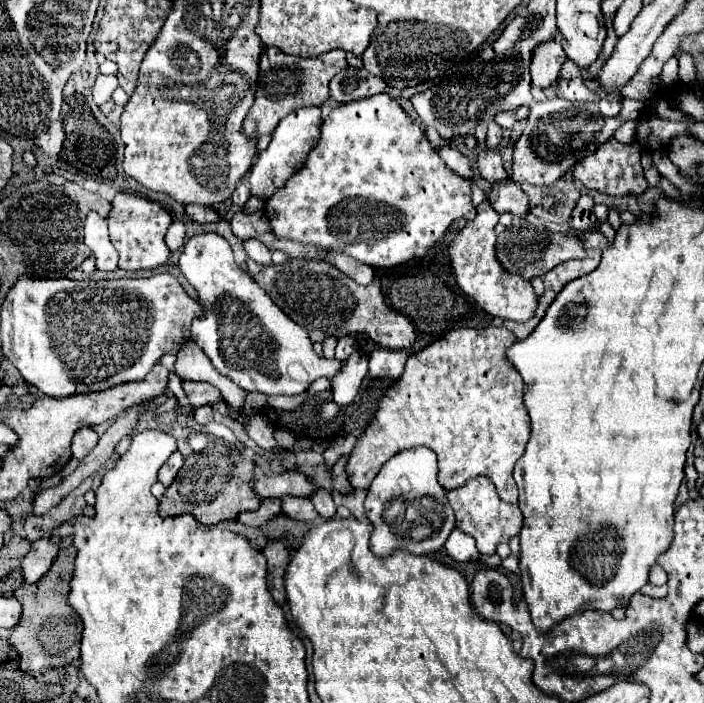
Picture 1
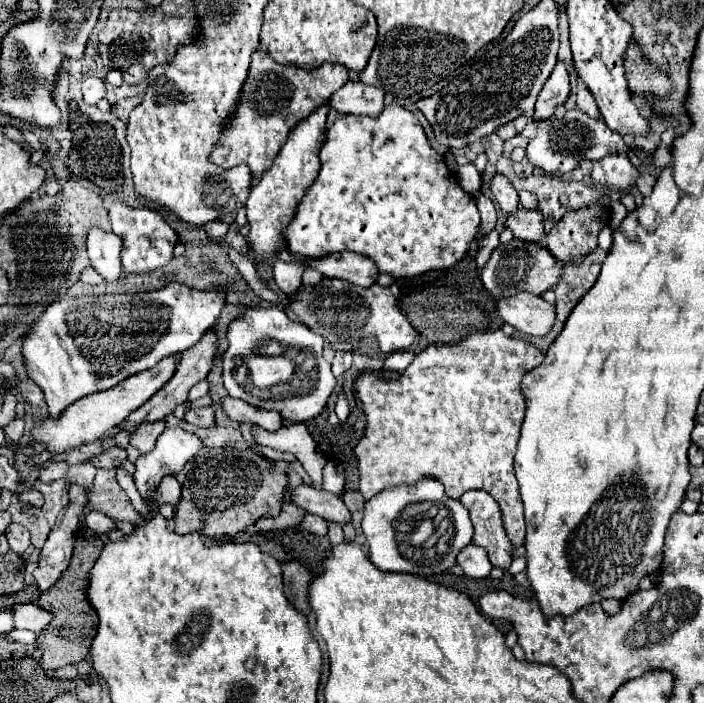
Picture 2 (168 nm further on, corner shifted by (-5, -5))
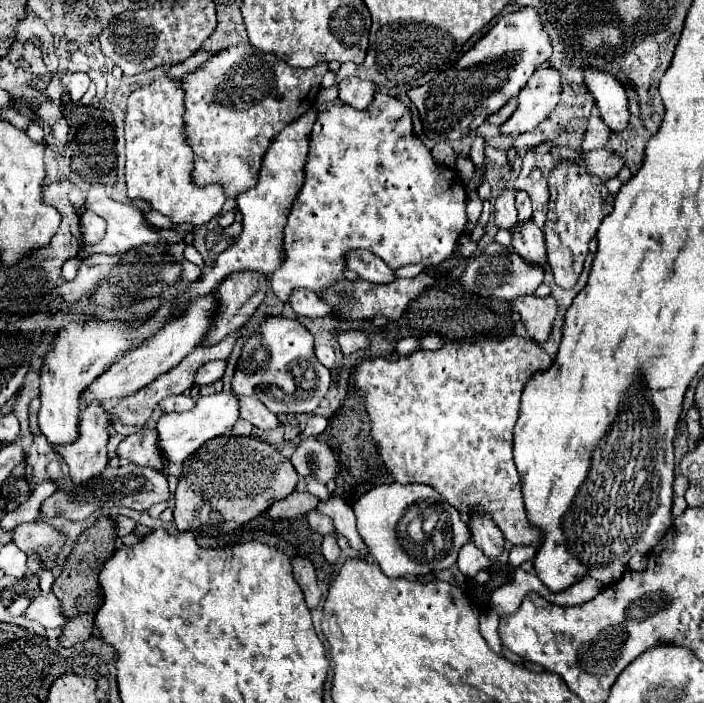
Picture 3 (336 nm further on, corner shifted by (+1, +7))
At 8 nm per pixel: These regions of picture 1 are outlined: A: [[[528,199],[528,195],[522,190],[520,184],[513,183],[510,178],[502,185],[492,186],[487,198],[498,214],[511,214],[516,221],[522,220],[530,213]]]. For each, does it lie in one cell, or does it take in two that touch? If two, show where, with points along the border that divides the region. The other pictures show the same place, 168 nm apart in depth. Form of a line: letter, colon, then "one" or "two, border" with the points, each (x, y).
A: one

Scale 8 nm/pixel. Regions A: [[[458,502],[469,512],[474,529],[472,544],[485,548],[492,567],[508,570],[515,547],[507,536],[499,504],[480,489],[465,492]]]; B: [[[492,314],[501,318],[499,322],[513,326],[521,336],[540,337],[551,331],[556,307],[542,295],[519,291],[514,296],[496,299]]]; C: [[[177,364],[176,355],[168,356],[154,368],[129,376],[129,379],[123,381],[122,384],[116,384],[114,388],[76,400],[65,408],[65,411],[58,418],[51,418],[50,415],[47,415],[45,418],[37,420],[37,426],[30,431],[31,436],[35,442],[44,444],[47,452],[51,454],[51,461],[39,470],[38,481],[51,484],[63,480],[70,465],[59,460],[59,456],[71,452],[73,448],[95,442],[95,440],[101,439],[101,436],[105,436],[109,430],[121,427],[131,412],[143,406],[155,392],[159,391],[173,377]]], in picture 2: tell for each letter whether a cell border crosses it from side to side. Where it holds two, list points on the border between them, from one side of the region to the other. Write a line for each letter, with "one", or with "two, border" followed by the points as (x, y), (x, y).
A: one
B: one
C: one

